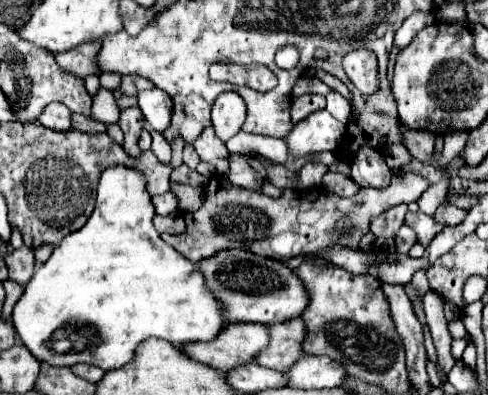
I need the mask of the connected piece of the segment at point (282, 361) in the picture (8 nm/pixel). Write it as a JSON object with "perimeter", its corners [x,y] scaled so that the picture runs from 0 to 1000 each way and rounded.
{"perimeter":[[[609,803],[584,818],[555,818],[547,828],[555,868],[547,889],[535,899],[535,909],[527,909],[527,919],[568,939],[592,939],[609,919],[609,909],[625,899],[621,894],[621,863],[629,848],[625,818],[621,808]]]}

